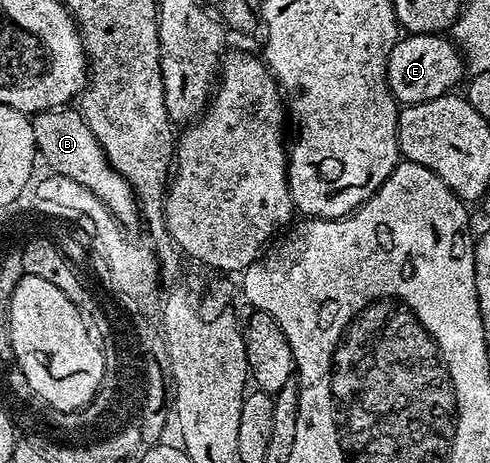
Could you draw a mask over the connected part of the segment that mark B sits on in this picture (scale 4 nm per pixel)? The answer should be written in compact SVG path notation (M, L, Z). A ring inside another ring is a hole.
M70 109L43 110L31 118L31 127L35 137L35 148L40 159L48 162L50 169L61 176L69 176L69 180L77 180L83 184L109 208L116 222L124 228L140 225L141 203L135 190L121 172L107 162L101 144L97 144L97 136L89 128L89 124L81 116L71 118Z

